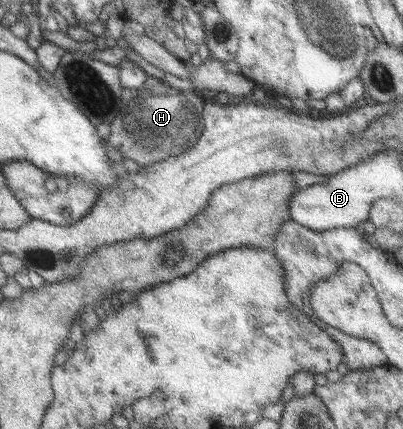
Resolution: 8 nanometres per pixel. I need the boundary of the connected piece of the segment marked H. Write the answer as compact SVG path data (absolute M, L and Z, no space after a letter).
M148 77L136 89L122 89L120 94L121 114L111 119L107 144L117 150L122 158L129 158L139 166L177 156L192 144L204 128L202 107L204 101L200 94L191 91L178 91L167 85L164 79Z

